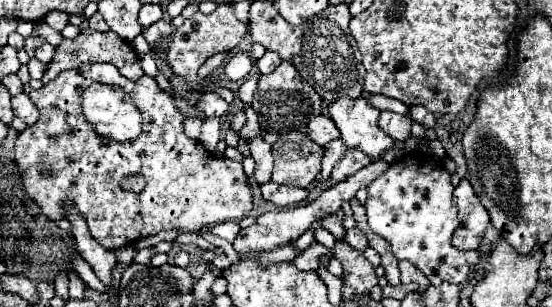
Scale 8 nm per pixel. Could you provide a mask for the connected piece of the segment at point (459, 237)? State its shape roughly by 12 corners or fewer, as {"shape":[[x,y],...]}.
{"shape":[[469,180],[453,192],[459,228],[453,246],[473,250],[489,224]]}

